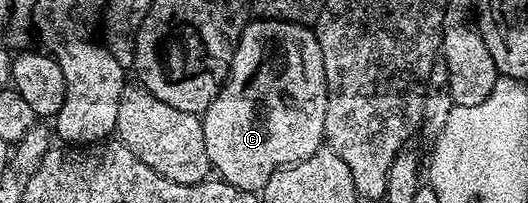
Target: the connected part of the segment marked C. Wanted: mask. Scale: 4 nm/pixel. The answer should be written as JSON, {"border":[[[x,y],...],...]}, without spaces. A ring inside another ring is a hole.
{"border":[[[260,18],[260,38],[256,38],[256,32],[243,32],[239,33],[238,39],[235,41],[234,47],[230,52],[230,62],[240,62],[240,64],[250,64],[250,62],[266,62],[266,58],[268,58],[268,54],[276,54],[274,56],[274,60],[272,60],[272,64],[266,68],[262,68],[262,74],[258,74],[258,82],[254,80],[248,88],[238,88],[238,90],[234,90],[234,86],[230,86],[227,83],[221,87],[220,91],[216,93],[216,97],[212,99],[208,103],[208,107],[204,109],[202,113],[202,123],[204,126],[204,141],[206,142],[206,154],[208,155],[208,163],[211,165],[213,169],[216,168],[218,171],[219,179],[226,181],[227,184],[233,184],[236,181],[236,172],[242,172],[242,176],[244,178],[252,178],[252,182],[254,182],[254,178],[258,180],[258,182],[266,183],[270,178],[270,174],[274,174],[278,169],[284,168],[288,164],[296,164],[299,160],[305,160],[306,158],[310,158],[310,154],[314,154],[321,148],[324,144],[324,101],[326,99],[325,93],[322,91],[322,84],[319,79],[316,80],[308,80],[308,68],[304,65],[304,48],[313,48],[317,47],[316,43],[316,32],[313,29],[308,28],[299,28],[301,25],[296,22],[289,22],[283,18],[278,18],[278,34],[276,34],[276,38],[272,40],[272,42],[266,42],[264,44],[264,18]],[[274,68],[280,68],[280,74],[272,74],[274,72]]]}

